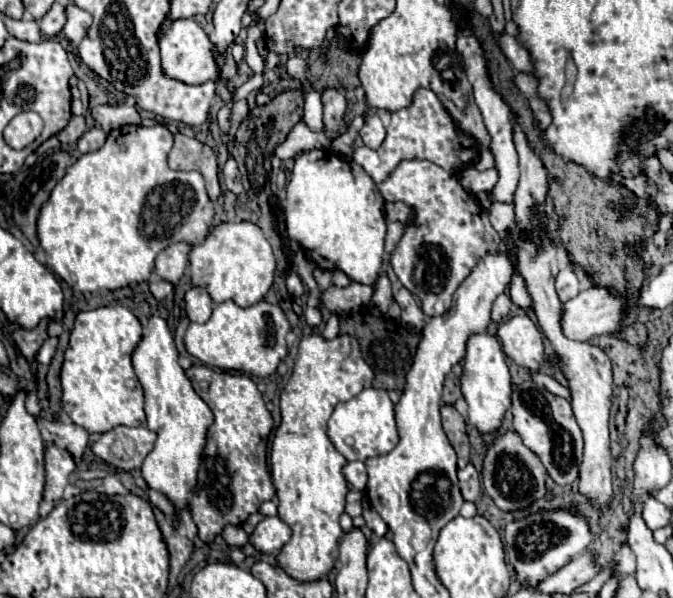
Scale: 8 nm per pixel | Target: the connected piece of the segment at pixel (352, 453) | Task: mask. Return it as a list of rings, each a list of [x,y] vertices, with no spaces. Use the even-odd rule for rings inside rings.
[[[364,388],[352,400],[338,404],[328,420],[328,436],[336,450],[350,462],[364,462],[368,458],[388,454],[400,440],[394,418],[394,404],[388,392],[384,388]]]

